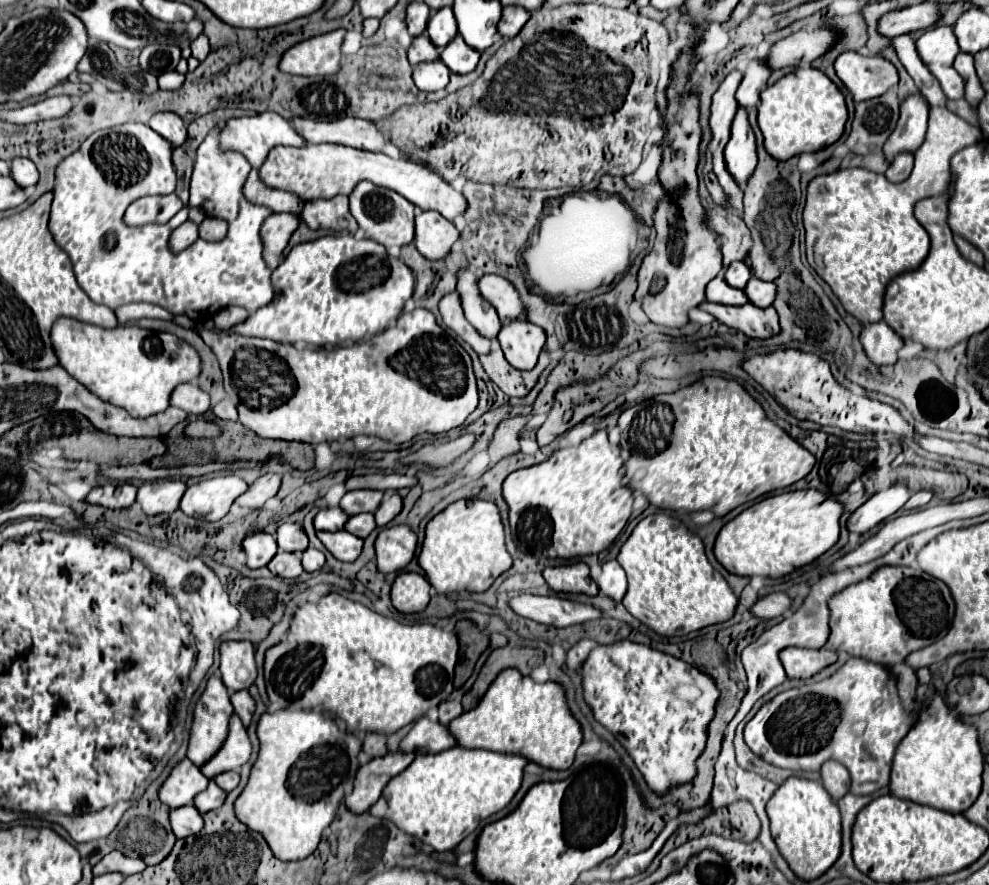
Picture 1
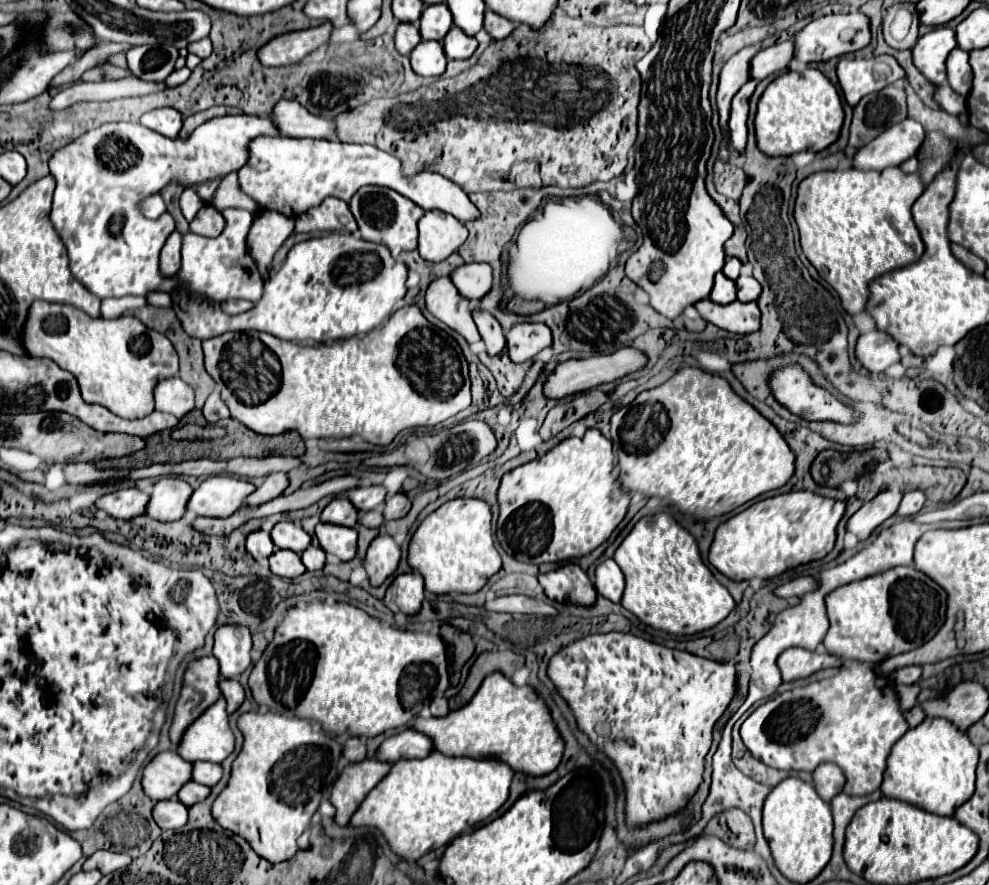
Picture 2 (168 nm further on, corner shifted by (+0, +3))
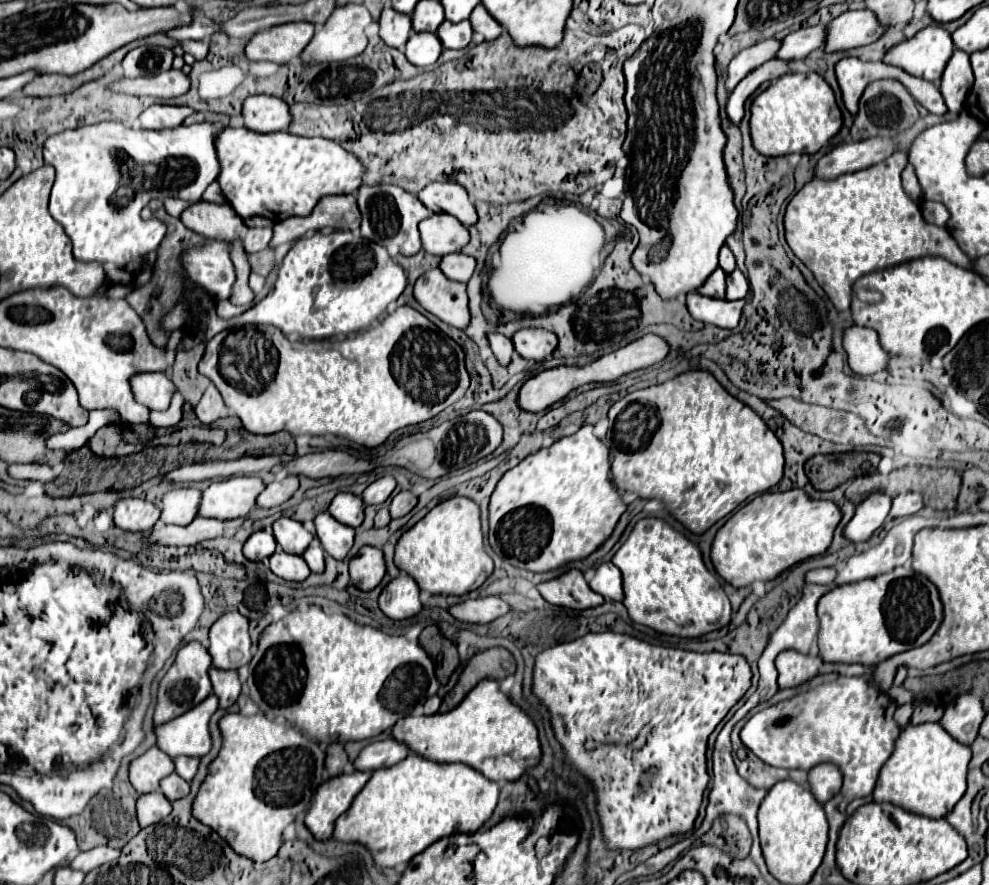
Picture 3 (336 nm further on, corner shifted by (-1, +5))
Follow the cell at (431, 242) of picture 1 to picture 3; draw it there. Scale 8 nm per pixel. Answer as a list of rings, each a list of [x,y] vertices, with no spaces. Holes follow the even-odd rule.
[[[433,213],[419,223],[423,249],[431,255],[449,255],[469,243],[469,231],[447,213]]]

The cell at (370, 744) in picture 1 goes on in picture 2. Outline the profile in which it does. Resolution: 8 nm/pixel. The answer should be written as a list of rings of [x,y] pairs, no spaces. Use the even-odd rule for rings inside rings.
[[[350,737],[346,743],[344,743],[344,757],[350,759],[350,761],[362,761],[366,757],[366,743],[358,737]]]

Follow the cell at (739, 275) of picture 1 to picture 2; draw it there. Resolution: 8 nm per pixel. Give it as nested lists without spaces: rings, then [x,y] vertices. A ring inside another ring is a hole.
[[[726,257],[726,265],[724,265],[722,273],[724,273],[728,279],[736,281],[736,279],[740,277],[740,267],[742,267],[740,259],[736,259],[736,257]]]

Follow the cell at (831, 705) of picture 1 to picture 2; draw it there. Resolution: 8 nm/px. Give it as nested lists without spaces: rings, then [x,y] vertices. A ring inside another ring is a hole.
[[[848,661],[848,665],[842,665],[834,677],[772,697],[760,705],[740,727],[740,735],[748,751],[768,767],[812,773],[824,761],[836,763],[846,775],[843,792],[848,795],[868,795],[882,785],[890,749],[906,731],[908,723],[902,717],[892,679],[876,673],[868,663],[860,661]]]

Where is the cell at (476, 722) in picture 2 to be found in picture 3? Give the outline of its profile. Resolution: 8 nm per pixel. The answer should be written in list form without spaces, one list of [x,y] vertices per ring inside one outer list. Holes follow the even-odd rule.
[[[493,679],[477,683],[477,687],[449,713],[403,717],[393,725],[391,737],[395,741],[405,741],[409,751],[425,759],[469,765],[495,783],[519,779],[525,767],[533,767],[541,759],[541,745],[533,721],[499,691],[499,683]]]

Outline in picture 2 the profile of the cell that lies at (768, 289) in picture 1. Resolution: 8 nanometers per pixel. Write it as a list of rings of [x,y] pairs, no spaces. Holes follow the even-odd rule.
[[[744,275],[736,281],[736,287],[738,287],[738,299],[744,303],[756,301],[760,297],[760,291],[762,291],[760,283],[754,277],[744,277]]]

